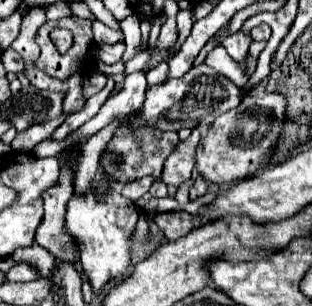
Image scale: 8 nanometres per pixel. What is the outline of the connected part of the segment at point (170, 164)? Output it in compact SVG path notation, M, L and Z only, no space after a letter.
M191 130L191 136L187 140L181 140L173 154L165 160L165 170L163 170L163 176L161 180L165 184L173 184L173 186L179 186L181 182L189 180L191 178L191 172L193 172L193 154L195 154L195 148L199 144L199 130Z

